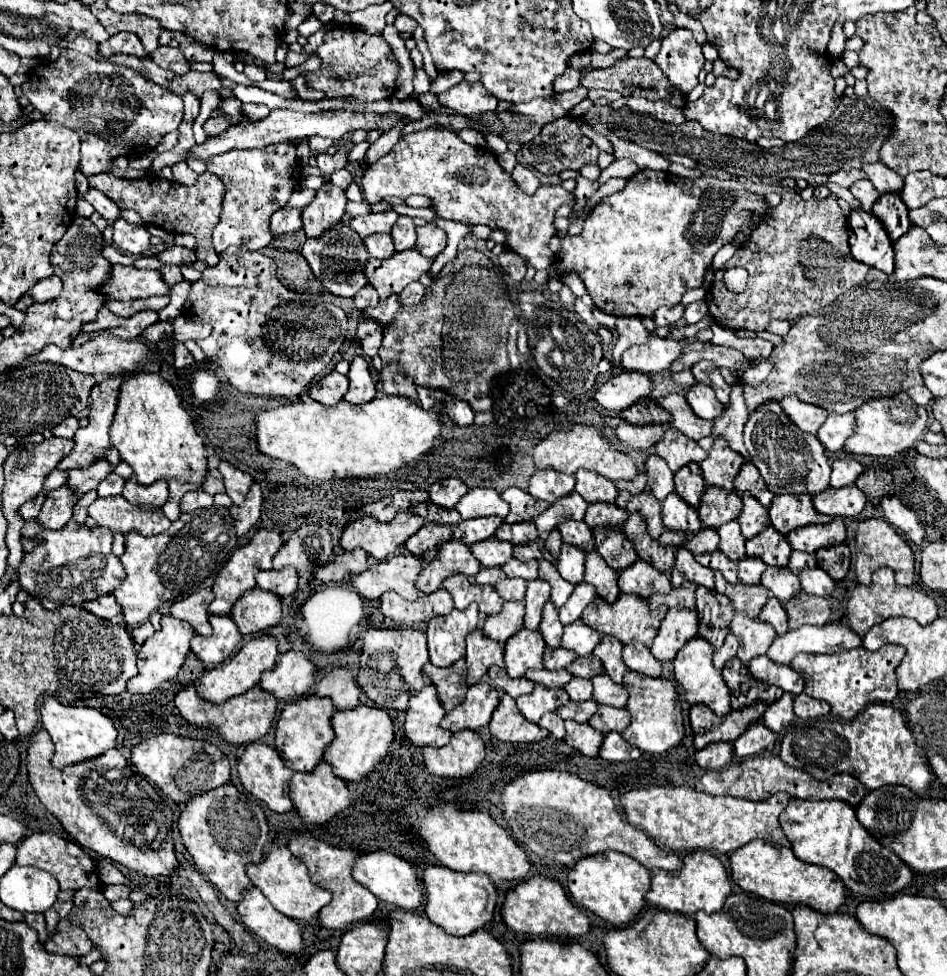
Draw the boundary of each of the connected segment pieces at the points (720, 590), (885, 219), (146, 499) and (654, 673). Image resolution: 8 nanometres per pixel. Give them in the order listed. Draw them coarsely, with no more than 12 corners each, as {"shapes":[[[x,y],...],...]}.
{"shapes":[[[715,572],[715,592],[737,612],[757,618],[769,590],[765,586],[725,584]],[[879,196],[873,216],[885,226],[891,242],[911,228],[899,196]],[[125,480],[123,498],[135,506],[161,508],[167,500],[165,480],[139,486]],[[643,644],[623,648],[629,670],[649,678],[661,676],[661,662]]]}

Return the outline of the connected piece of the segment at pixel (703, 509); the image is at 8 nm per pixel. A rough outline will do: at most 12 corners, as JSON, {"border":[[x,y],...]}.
{"border":[[705,488],[699,506],[703,528],[737,520],[737,492]]}

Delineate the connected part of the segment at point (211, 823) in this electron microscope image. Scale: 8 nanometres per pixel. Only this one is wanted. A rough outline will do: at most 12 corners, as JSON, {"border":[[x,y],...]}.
{"border":[[233,784],[185,804],[179,832],[229,900],[267,846],[267,818]]}

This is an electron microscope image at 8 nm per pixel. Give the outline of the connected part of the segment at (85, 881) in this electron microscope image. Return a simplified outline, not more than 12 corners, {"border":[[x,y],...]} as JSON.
{"border":[[33,832],[17,866],[47,870],[61,890],[99,888],[89,854],[73,840]]}

